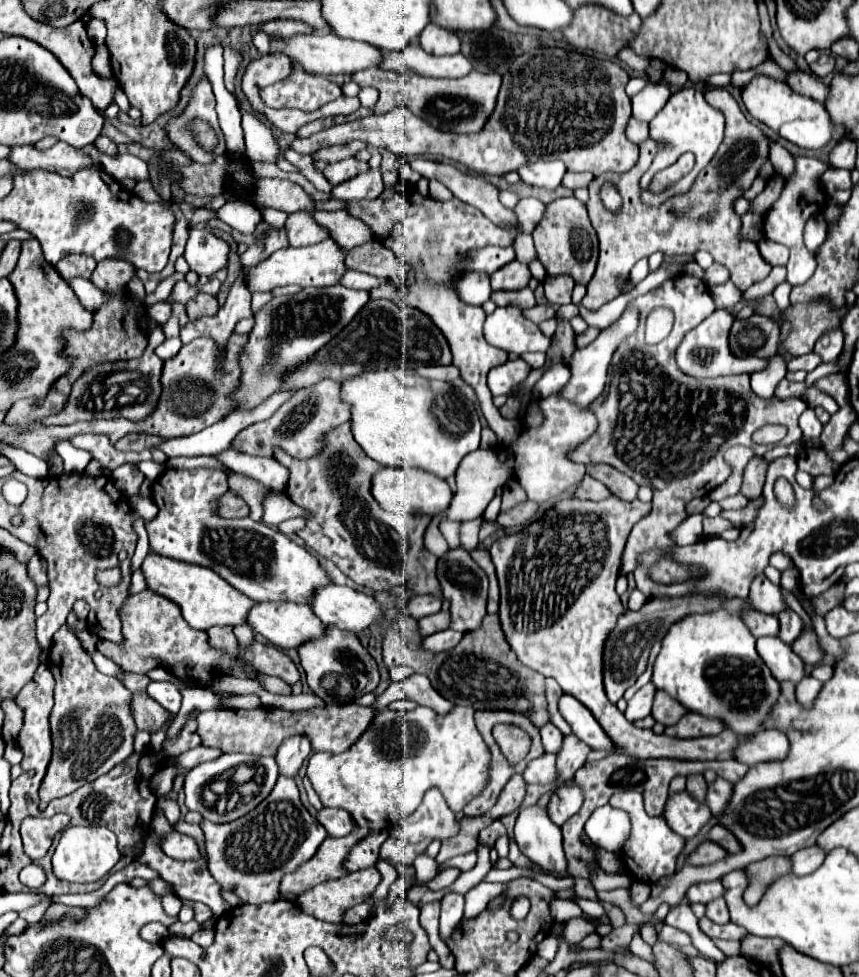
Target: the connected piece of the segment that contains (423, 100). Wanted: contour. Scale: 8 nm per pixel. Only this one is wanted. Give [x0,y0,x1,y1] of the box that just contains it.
[353,68,501,134]

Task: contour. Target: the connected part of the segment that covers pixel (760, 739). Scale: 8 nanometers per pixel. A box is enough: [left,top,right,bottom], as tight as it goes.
[739,730,789,766]

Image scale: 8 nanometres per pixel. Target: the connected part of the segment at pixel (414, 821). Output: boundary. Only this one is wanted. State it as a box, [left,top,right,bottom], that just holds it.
[391,790,459,844]

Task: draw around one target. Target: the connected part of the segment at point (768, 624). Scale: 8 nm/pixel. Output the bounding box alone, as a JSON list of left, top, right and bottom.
[741,610,779,636]

